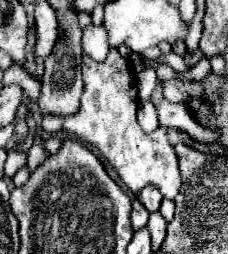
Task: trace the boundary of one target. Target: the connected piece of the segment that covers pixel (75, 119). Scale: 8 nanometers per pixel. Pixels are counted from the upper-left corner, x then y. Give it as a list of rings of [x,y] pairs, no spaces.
[[[111,48],[103,62],[83,56],[83,82],[85,90],[81,96],[81,108],[67,118],[43,116],[43,130],[77,136],[79,140],[97,146],[133,194],[139,194],[147,184],[153,184],[165,198],[173,200],[181,188],[179,158],[167,140],[165,128],[151,134],[141,130],[137,122],[137,82],[131,62],[123,58],[117,48]]]

